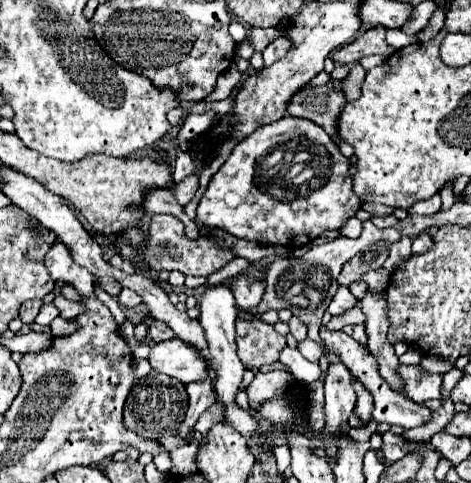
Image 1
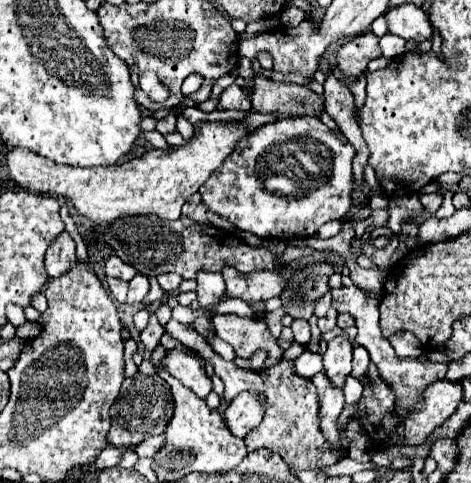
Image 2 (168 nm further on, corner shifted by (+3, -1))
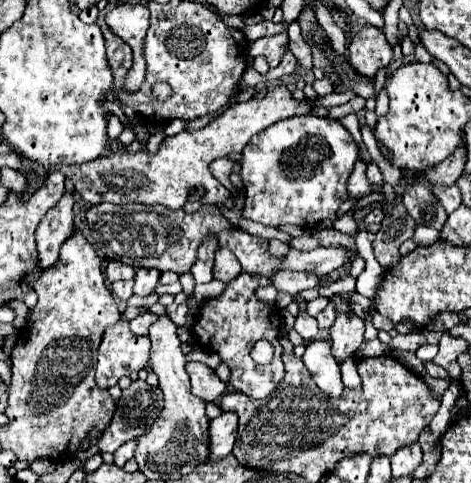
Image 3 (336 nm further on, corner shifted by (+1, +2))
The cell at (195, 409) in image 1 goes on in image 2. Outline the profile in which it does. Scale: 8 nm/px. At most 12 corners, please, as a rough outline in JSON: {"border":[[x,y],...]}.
{"border":[[165,435],[139,443],[139,457],[153,457],[165,447]]}

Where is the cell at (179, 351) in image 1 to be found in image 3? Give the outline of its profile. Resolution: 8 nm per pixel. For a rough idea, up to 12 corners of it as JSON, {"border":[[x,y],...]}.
{"border":[[189,362],[191,392],[217,402],[227,384],[205,364]]}

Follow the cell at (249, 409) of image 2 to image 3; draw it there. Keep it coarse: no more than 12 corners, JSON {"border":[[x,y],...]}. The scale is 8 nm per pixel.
{"border":[[237,416],[209,422],[209,462],[223,460],[237,438]]}

